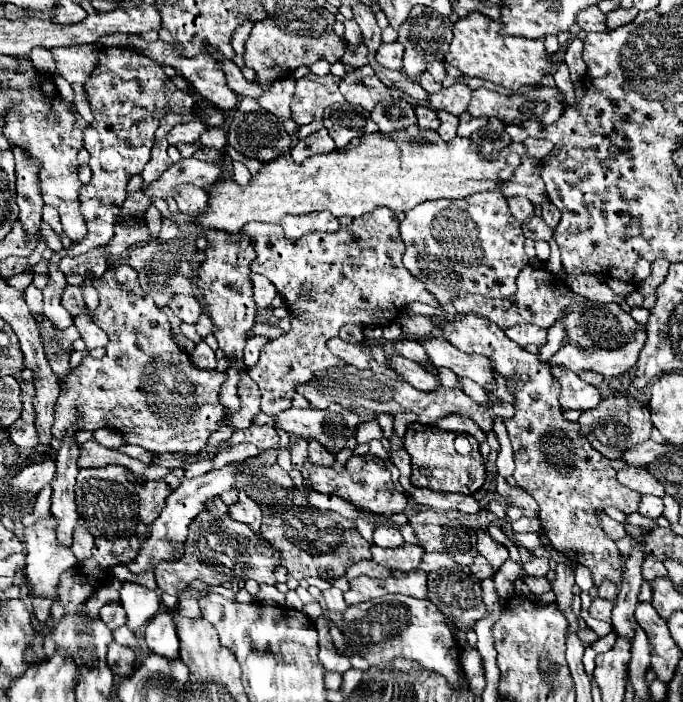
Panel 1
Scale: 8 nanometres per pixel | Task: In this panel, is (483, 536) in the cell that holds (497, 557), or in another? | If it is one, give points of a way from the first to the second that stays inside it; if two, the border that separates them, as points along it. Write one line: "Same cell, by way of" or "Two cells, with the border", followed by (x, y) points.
Same cell, by way of (489, 547)

